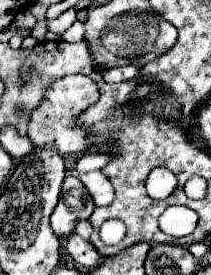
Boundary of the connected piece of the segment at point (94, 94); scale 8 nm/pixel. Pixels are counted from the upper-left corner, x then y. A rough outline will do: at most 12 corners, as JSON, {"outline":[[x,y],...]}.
{"outline":[[95,81],[53,83],[27,137],[59,153],[95,145],[77,117],[99,99]]}

